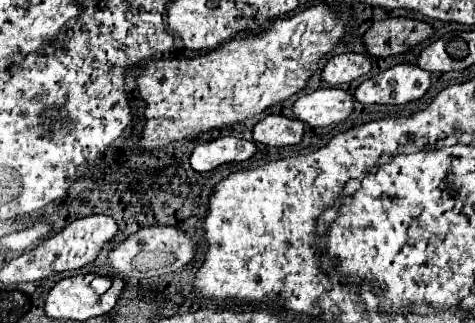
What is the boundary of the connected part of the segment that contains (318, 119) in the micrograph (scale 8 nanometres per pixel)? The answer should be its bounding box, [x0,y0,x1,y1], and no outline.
[294,87,352,127]

